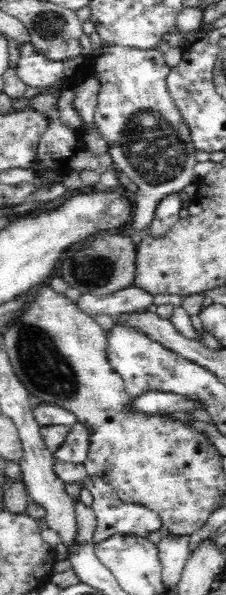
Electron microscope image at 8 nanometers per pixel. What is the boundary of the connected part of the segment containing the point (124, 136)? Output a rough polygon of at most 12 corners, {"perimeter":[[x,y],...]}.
{"perimeter":[[32,43],[26,86],[100,82],[95,125],[136,183],[132,231],[193,183],[168,56],[102,47],[72,77]]}

